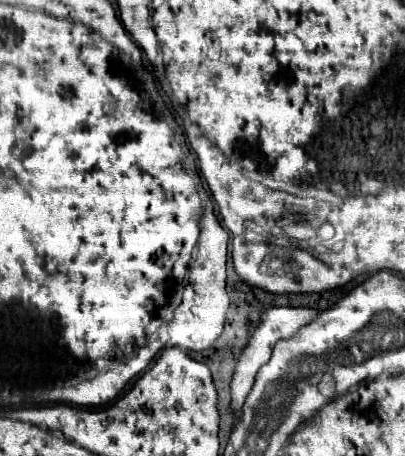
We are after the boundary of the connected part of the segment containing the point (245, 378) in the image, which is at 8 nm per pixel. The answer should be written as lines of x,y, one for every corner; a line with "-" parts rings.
270,308
262,314
262,322
258,326
258,330
254,332
250,344
244,348
242,356
238,358
238,366
236,366
236,372
234,372
234,378
232,378
232,408
238,416
248,392
252,390
252,384
254,384
254,378
256,378
256,372
260,370
262,364
266,364
270,360
270,354
272,354
272,348
274,344
280,340
280,338
288,338
292,336
298,328
302,328
304,324
308,324
312,318
316,318
316,310
310,310
310,308

